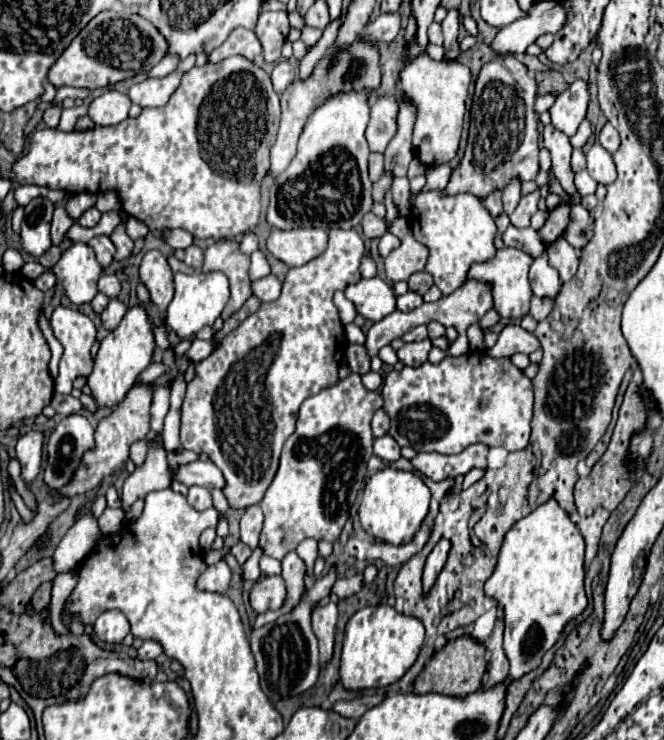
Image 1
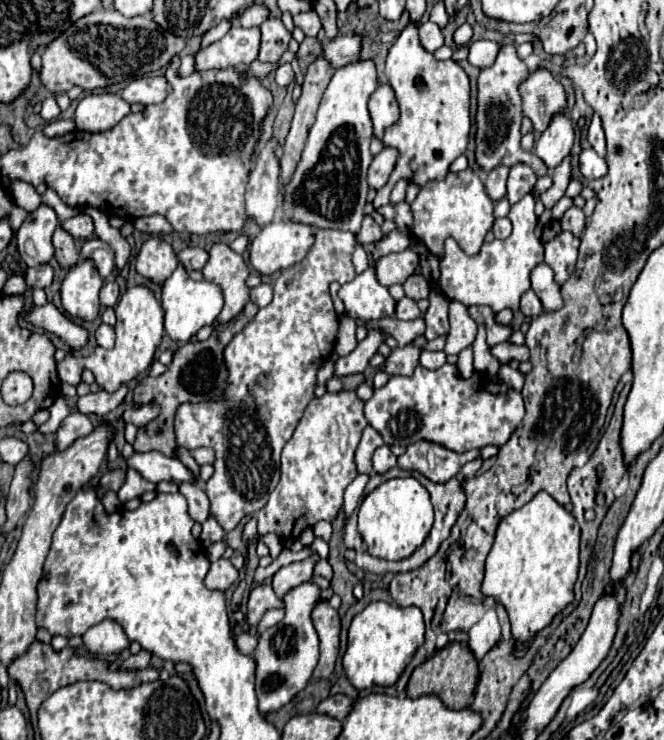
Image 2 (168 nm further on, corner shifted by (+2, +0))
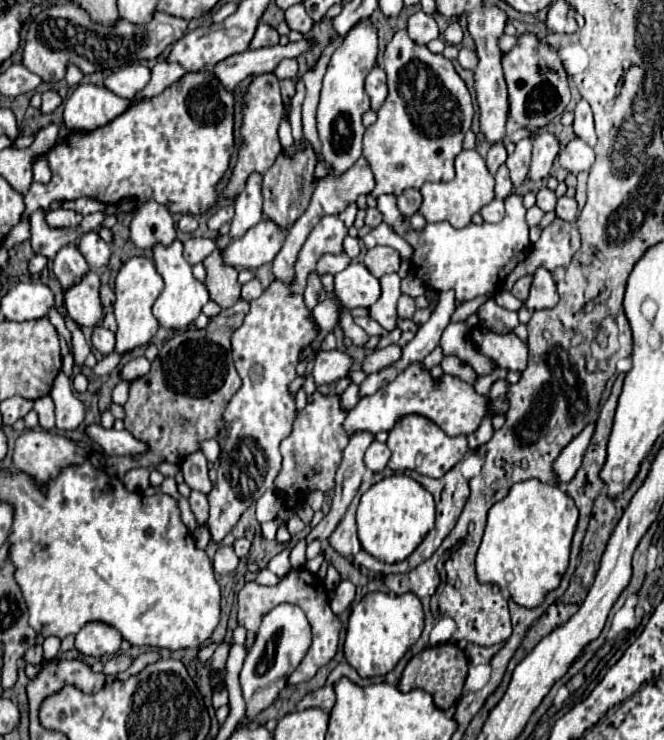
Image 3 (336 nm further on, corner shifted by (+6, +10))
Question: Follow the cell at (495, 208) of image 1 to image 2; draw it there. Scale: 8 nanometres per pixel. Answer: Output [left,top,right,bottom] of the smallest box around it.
[485,166,509,202]

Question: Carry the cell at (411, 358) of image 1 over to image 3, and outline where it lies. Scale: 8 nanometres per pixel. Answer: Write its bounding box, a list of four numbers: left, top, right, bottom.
[363,344,401,374]

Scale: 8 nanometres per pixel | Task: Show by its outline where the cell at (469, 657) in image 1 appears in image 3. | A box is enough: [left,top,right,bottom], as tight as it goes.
[399,642,469,710]

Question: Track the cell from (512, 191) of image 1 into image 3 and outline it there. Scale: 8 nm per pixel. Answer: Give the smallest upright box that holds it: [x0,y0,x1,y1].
[507,138,531,188]

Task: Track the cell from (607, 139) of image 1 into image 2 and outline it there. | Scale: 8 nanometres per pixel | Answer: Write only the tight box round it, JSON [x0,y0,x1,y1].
[587,114,605,156]

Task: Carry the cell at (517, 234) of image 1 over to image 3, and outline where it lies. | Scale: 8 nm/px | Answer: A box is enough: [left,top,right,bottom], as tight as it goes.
[481,200,505,222]

